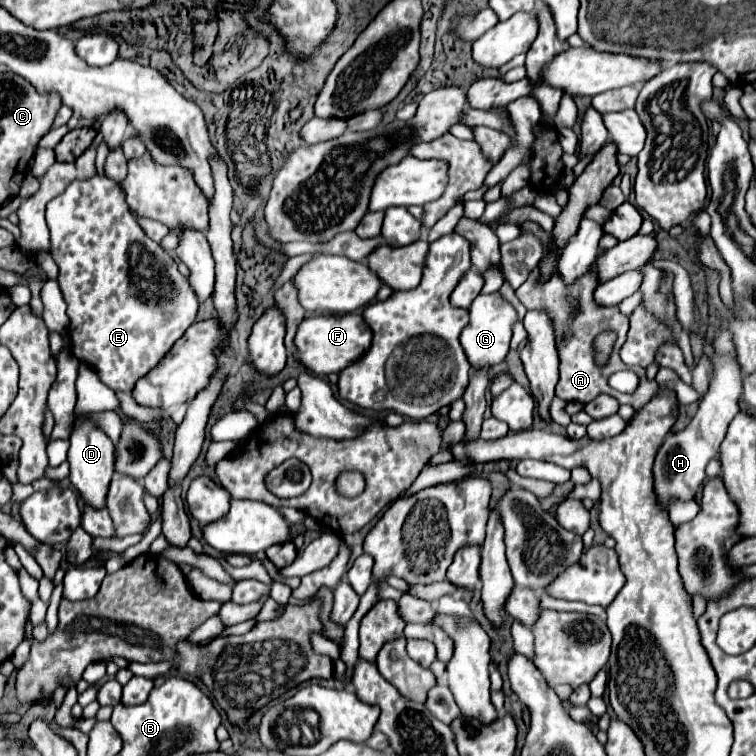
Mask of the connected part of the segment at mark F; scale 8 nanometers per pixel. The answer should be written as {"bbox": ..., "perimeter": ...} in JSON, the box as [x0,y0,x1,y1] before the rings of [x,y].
{"bbox":[295,312,371,374],"perimeter":[[[359,312],[353,314],[331,314],[331,316],[309,316],[305,318],[295,332],[295,346],[299,362],[311,374],[331,374],[341,372],[345,366],[359,360],[365,350],[371,346],[371,330],[367,328],[363,316]]]}

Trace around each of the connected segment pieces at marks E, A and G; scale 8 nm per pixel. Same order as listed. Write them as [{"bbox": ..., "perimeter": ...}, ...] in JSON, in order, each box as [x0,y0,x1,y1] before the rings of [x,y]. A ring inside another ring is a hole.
[{"bbox":[47,176,199,392],"perimeter":[[[93,176],[93,178],[87,178],[87,180],[75,180],[67,186],[67,190],[53,198],[49,204],[47,204],[47,226],[49,226],[49,232],[51,232],[51,256],[55,260],[55,264],[59,266],[59,276],[57,276],[57,282],[59,282],[59,288],[61,288],[61,294],[65,298],[65,304],[67,304],[67,316],[71,320],[69,324],[69,340],[71,340],[71,352],[75,354],[77,360],[89,364],[93,370],[97,370],[97,376],[103,384],[107,384],[111,390],[123,390],[123,392],[131,392],[133,390],[133,384],[145,376],[151,368],[155,368],[155,364],[159,364],[159,360],[169,352],[169,348],[185,334],[185,330],[195,322],[195,316],[197,316],[197,308],[199,308],[199,302],[187,282],[185,276],[179,274],[177,270],[177,262],[157,244],[153,242],[151,238],[147,238],[147,234],[139,228],[137,224],[137,218],[135,214],[129,210],[127,202],[125,202],[125,194],[121,190],[121,186],[113,180],[109,180],[107,176]]]},{"bbox":[517,266,657,410],"perimeter":[[[535,266],[533,272],[529,272],[529,280],[525,280],[521,284],[521,288],[517,290],[517,298],[521,300],[521,304],[527,308],[527,310],[545,310],[549,312],[549,318],[567,318],[563,324],[563,332],[565,332],[565,340],[561,340],[561,344],[557,344],[557,350],[559,350],[559,382],[557,382],[557,388],[555,388],[555,396],[567,400],[567,402],[591,402],[595,396],[599,394],[611,394],[619,400],[619,404],[631,404],[635,410],[637,408],[643,408],[657,392],[657,382],[655,380],[647,380],[645,376],[645,368],[639,368],[639,366],[631,366],[631,370],[639,376],[639,388],[635,390],[635,394],[621,394],[621,392],[615,392],[609,384],[607,384],[607,378],[617,372],[617,370],[629,370],[629,366],[625,366],[619,358],[619,350],[621,346],[625,344],[627,340],[627,330],[629,330],[629,316],[623,314],[617,306],[613,308],[601,308],[601,304],[597,304],[593,300],[593,292],[595,288],[599,286],[599,280],[597,280],[597,272],[593,272],[593,266],[589,268],[589,274],[581,276],[581,280],[573,282],[573,284],[565,284],[565,280],[561,278],[559,272],[553,272],[553,276],[545,282],[541,282],[541,272],[539,268]],[[605,330],[615,330],[619,334],[617,338],[617,344],[613,348],[613,354],[609,358],[609,364],[607,366],[597,366],[595,360],[593,360],[593,338],[599,334],[599,332],[605,332]]]},{"bbox":[461,292,517,368],"perimeter":[[[499,292],[489,296],[477,296],[473,304],[469,306],[471,320],[461,332],[461,346],[465,350],[465,356],[471,364],[471,368],[491,368],[505,360],[509,352],[509,340],[511,340],[511,328],[517,322],[517,314],[509,302],[505,302]]]}]

